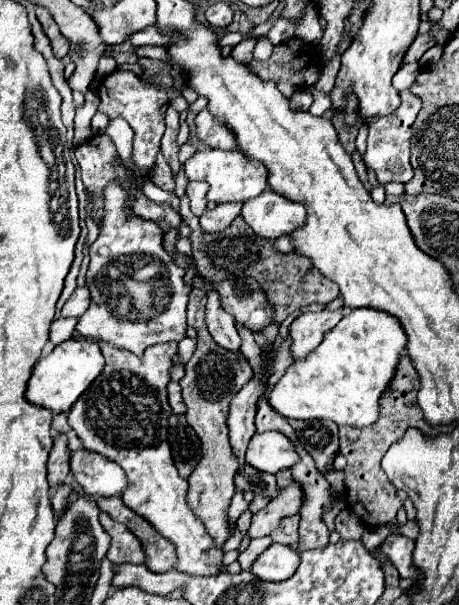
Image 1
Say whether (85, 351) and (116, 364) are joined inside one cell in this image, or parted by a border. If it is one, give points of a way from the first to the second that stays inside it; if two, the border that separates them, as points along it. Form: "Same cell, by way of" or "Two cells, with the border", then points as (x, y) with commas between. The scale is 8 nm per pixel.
Two cells, with the border (84, 394), (87, 388), (99, 377), (106, 364), (98, 341)

